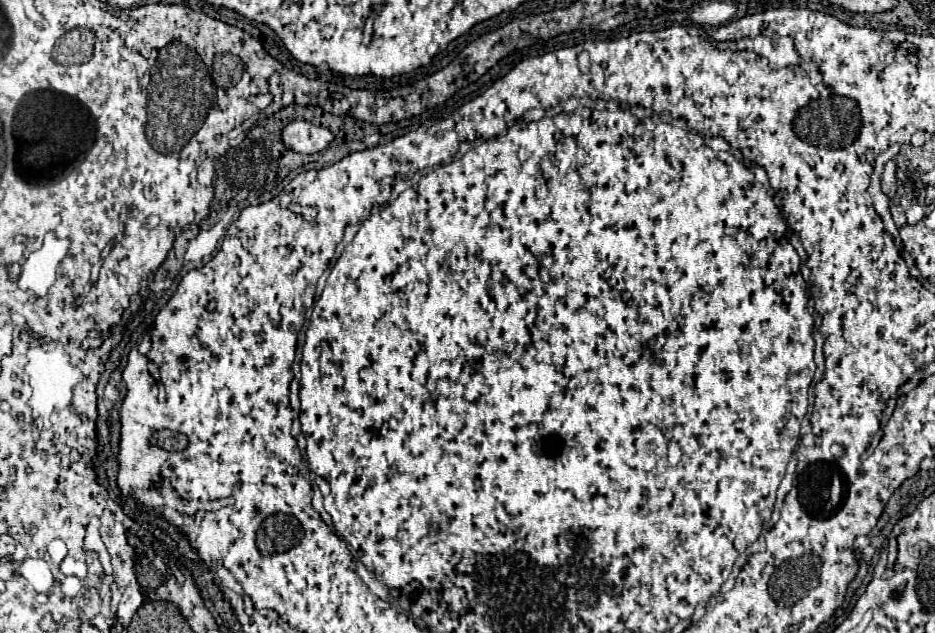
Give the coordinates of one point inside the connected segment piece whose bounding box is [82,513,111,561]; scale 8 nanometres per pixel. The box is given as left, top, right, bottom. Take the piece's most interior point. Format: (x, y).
(93, 542)

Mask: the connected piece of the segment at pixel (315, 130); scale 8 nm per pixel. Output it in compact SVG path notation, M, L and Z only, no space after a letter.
M293 121L283 129L283 143L285 147L297 151L297 153L319 153L323 151L335 135L329 129L315 127L307 121Z

